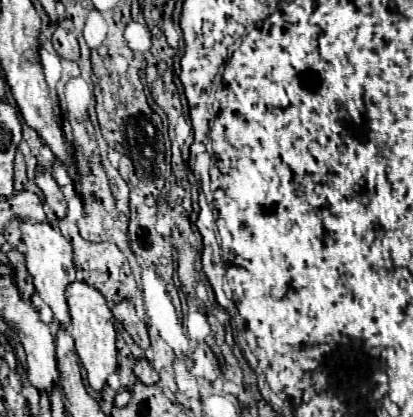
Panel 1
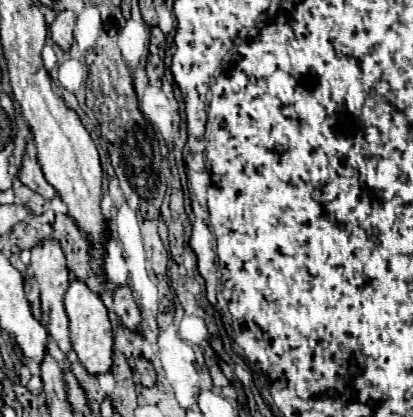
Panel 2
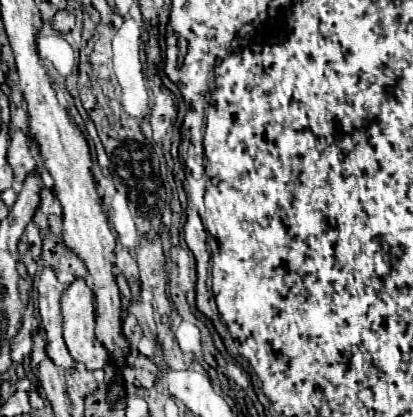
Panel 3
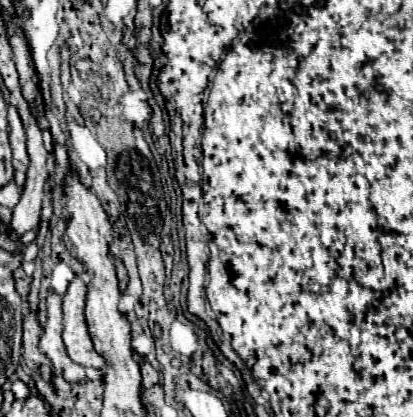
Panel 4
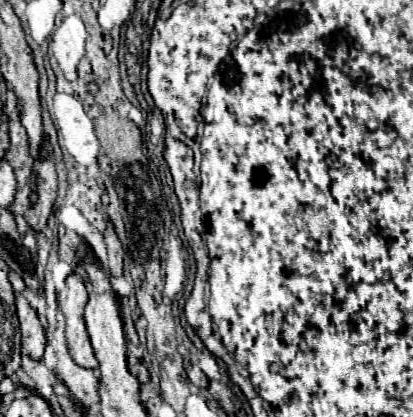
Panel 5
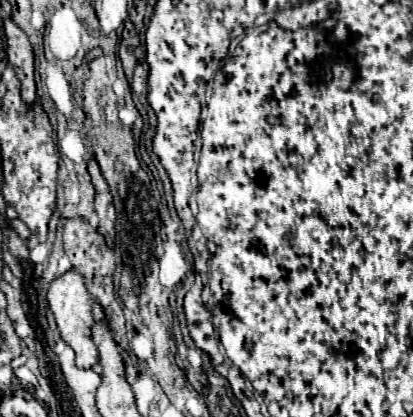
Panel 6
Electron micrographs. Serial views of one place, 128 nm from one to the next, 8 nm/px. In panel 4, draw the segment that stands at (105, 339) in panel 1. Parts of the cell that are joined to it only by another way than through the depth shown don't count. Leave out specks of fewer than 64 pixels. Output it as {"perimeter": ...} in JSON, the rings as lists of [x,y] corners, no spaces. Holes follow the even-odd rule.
{"perimeter":[[[74,278],[68,286],[68,292],[64,294],[62,300],[62,310],[64,310],[64,344],[68,350],[68,356],[80,364],[80,366],[92,366],[92,368],[102,368],[106,362],[104,358],[94,350],[86,320],[84,320],[84,306],[86,306],[86,284],[82,278]]]}

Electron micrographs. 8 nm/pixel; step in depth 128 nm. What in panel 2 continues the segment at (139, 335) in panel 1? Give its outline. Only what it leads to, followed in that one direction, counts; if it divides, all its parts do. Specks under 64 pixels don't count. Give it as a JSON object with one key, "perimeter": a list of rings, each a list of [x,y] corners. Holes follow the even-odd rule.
{"perimeter":[[[128,286],[124,288],[118,288],[114,292],[114,302],[112,302],[112,310],[114,310],[114,316],[116,320],[126,326],[128,330],[132,332],[140,332],[140,322],[142,322],[142,316],[140,316],[140,310],[136,306],[136,300],[134,300],[134,294]]]}

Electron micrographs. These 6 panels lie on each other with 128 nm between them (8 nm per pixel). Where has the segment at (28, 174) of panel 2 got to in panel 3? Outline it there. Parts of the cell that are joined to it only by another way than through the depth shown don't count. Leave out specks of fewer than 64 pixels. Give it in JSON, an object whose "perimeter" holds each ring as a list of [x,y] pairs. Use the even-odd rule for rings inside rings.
{"perimeter":[[[16,130],[14,136],[10,138],[10,148],[8,148],[8,162],[14,170],[16,182],[24,182],[30,172],[38,170],[36,160],[30,154],[30,142],[28,136],[22,130]]]}

